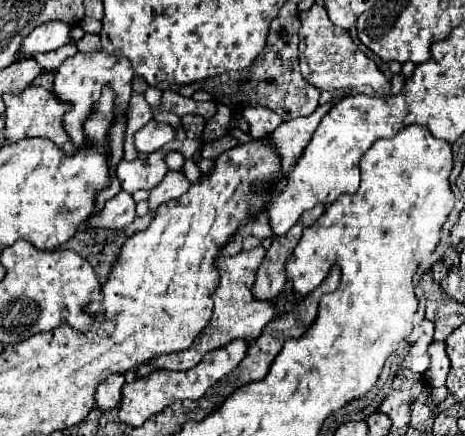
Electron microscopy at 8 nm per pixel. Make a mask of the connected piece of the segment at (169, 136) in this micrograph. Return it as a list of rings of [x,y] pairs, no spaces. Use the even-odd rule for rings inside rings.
[[[150,120],[144,128],[140,128],[134,134],[134,146],[138,152],[146,152],[152,154],[156,150],[160,150],[162,146],[166,146],[168,142],[172,142],[176,138],[176,132],[172,126]]]

